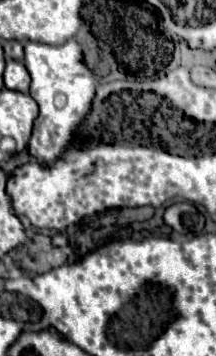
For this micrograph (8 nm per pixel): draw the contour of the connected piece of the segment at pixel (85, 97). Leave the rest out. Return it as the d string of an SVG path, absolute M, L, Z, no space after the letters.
M75 39L63 45L47 45L37 41L25 43L25 65L31 73L31 97L39 105L39 117L33 125L33 135L29 141L29 153L43 165L55 161L63 147L69 143L75 127L91 109L95 95L95 75L83 63L83 51Z

